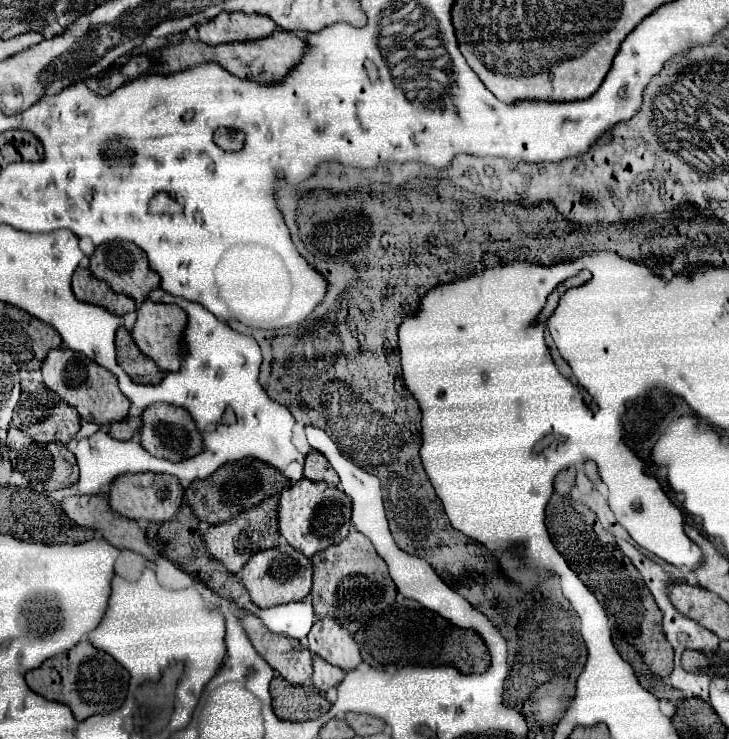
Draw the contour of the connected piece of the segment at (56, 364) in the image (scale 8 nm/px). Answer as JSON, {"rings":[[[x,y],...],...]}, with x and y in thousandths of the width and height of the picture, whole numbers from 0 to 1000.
{"rings":[[[77,471],[66,476],[60,493],[58,493],[58,509],[60,520],[74,528],[85,541],[91,541],[96,549],[107,555],[112,568],[129,571],[129,574],[151,574],[159,568],[173,566],[178,544],[176,539],[165,530],[162,514],[154,503],[145,498],[137,498],[126,487],[115,484],[107,476],[99,476],[93,471]]]}

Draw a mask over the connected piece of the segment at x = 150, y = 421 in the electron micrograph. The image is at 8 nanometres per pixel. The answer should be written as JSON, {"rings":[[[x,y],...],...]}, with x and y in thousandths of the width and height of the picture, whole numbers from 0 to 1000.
{"rings":[[[209,547],[209,549],[198,552],[189,593],[192,593],[192,604],[198,604],[209,617],[236,622],[236,625],[272,614],[274,604],[277,604],[274,587],[269,582],[263,566],[258,563],[258,558],[244,549],[236,549],[236,547]]]}

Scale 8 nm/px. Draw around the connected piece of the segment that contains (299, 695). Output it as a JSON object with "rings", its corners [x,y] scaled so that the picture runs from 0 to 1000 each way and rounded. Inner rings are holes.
{"rings":[[[379,917],[373,928],[373,947],[376,947],[376,961],[381,972],[390,974],[425,974],[425,972],[439,972],[447,966],[453,958],[442,955],[436,958],[436,942],[442,947],[442,939],[428,939],[425,928],[403,928],[390,923],[390,917]]]}

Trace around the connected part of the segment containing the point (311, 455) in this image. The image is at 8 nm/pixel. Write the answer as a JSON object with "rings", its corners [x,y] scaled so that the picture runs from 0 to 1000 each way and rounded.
{"rings":[[[425,609],[417,625],[417,644],[422,650],[444,650],[453,658],[464,655],[464,644],[461,639],[455,639],[450,622],[444,622],[444,617],[439,617],[439,612]]]}

